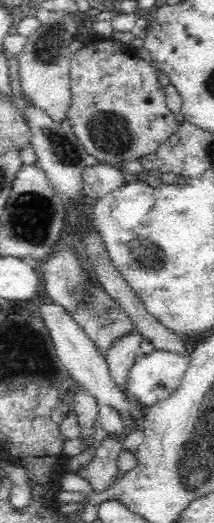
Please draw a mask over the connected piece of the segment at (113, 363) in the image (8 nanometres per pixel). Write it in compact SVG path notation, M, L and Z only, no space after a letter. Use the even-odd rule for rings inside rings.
M132 332L111 343L111 346L104 353L106 364L108 364L108 374L114 386L127 397L132 398L128 393L127 377L134 362L139 357L140 341L142 335Z

